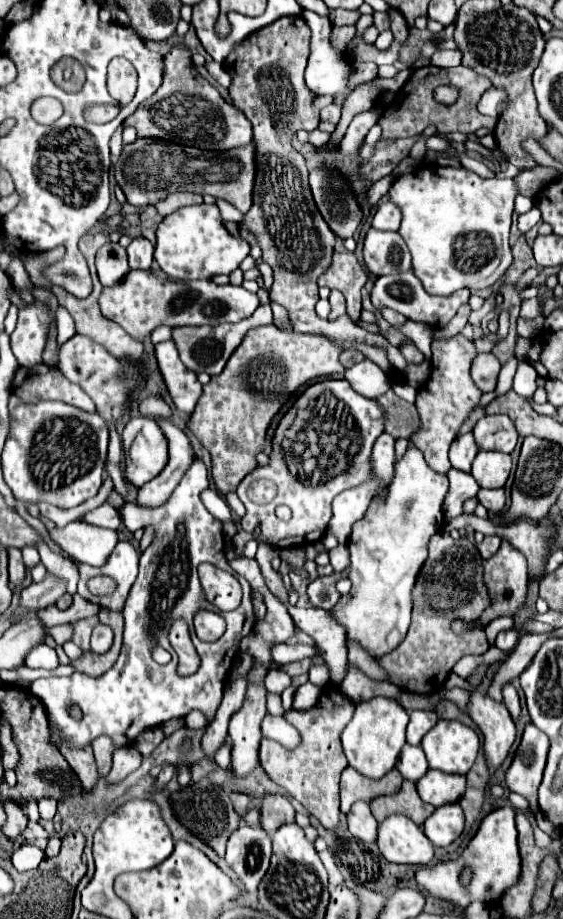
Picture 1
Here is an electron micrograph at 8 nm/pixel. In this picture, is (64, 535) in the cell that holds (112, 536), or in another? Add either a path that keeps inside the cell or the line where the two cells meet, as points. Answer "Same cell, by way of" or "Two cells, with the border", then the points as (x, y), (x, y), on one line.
Same cell, by way of (88, 534)

